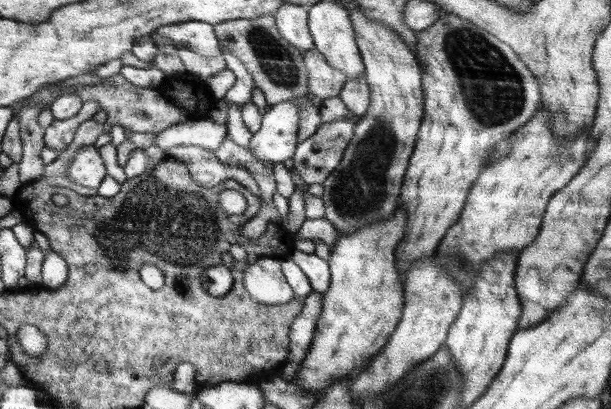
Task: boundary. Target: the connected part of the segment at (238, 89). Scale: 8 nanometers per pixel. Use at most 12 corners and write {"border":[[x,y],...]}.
{"border":[[223,52],[235,85],[224,100],[243,110],[252,103],[255,82],[233,53]]}

